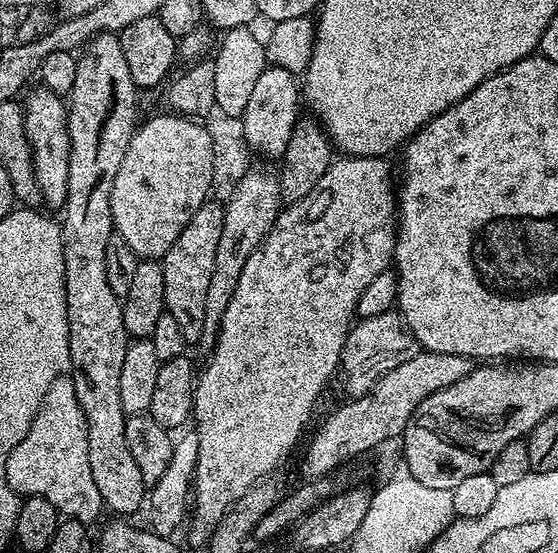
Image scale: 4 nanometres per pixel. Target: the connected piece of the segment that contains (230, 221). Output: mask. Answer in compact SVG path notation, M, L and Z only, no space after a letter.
M248 169L230 191L231 196L223 203L221 242L217 245L217 253L213 257L213 277L209 277L209 293L205 297L205 325L197 344L198 350L203 350L203 353L214 349L219 322L223 319L234 291L237 290L237 281L241 281L241 269L245 269L245 261L249 261L249 257L270 233L271 226L281 210L279 176L274 170Z

